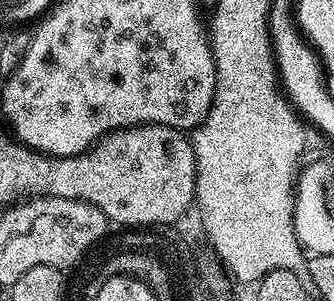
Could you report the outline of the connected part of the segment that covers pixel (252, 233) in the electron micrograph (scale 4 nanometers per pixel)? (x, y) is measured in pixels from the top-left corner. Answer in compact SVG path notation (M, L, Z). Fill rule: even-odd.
M218 17L208 25L210 35L210 46L214 52L214 62L216 63L216 89L212 99L212 107L204 119L204 123L193 130L192 144L194 146L194 158L196 159L196 191L194 200L196 202L197 219L206 232L206 240L209 248L214 248L214 253L218 256L218 261L235 277L238 281L251 281L257 283L264 275L268 275L277 269L292 269L295 271L303 268L304 249L299 244L297 233L294 230L294 196L296 178L300 172L300 162L302 159L298 155L298 143L302 143L302 129L298 126L298 116L295 106L288 100L283 86L280 84L280 69L276 62L276 54L270 35L270 21L262 17Z

